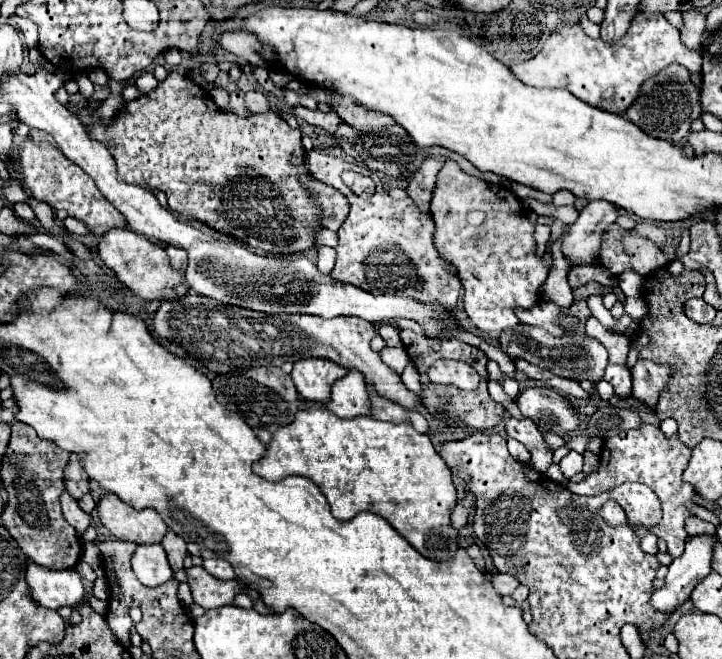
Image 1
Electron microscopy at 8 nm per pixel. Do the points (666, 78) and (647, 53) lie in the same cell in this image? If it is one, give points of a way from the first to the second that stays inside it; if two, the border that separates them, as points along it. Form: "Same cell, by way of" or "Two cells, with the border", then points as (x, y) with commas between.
Two cells, with the border (634, 101), (640, 92), (641, 85), (650, 76), (656, 75), (661, 69), (669, 65), (682, 65), (690, 74)

